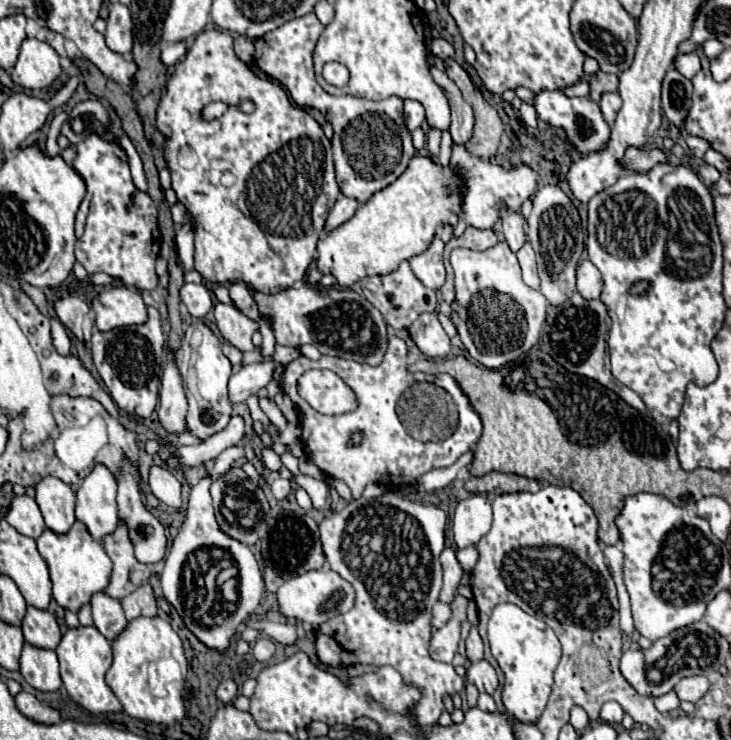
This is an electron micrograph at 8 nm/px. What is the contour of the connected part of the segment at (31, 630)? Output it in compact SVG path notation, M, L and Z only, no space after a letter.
M34 606L26 608L24 620L22 620L22 632L26 642L38 648L50 648L50 650L54 650L62 638L54 614L50 614L48 610L38 610Z

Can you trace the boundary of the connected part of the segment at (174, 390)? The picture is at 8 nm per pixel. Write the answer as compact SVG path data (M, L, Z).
M168 350L168 364L164 368L162 386L160 386L160 398L158 398L158 416L164 428L172 434L186 432L184 416L188 410L186 394L182 388L182 378L176 366L176 354Z

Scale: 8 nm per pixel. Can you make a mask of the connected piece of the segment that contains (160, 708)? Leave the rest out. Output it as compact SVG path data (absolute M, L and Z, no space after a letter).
M138 616L112 640L112 666L106 672L106 684L120 700L124 712L138 720L156 724L174 724L186 716L184 710L184 680L188 662L184 646L172 626L160 616Z

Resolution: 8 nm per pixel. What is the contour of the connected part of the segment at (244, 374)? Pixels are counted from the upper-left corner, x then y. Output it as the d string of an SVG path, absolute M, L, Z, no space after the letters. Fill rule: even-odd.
M276 360L256 362L256 364L242 366L242 370L238 374L232 374L230 376L230 382L228 382L230 402L232 404L246 402L248 396L252 396L260 388L264 388L272 380L272 372L274 372L276 366L278 366Z

